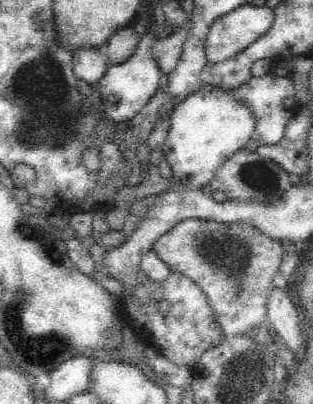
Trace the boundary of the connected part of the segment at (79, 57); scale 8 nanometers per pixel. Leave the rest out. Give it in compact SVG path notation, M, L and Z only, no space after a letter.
M97 48L73 51L72 64L76 77L89 85L97 83L110 66L103 49Z

